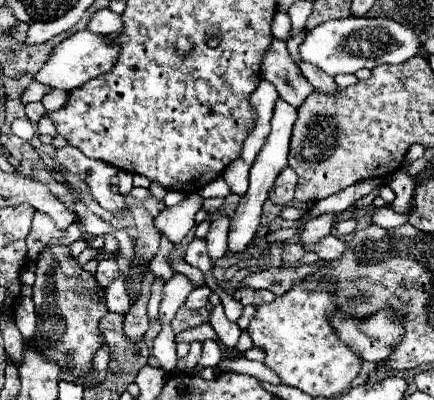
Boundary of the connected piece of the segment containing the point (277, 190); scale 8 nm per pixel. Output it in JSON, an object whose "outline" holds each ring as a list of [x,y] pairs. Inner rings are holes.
{"outline":[[[287,166],[287,168],[277,176],[275,184],[271,186],[271,190],[269,190],[269,200],[271,200],[273,204],[287,206],[287,204],[293,202],[295,188],[297,188],[297,174],[293,172],[293,168]]]}

